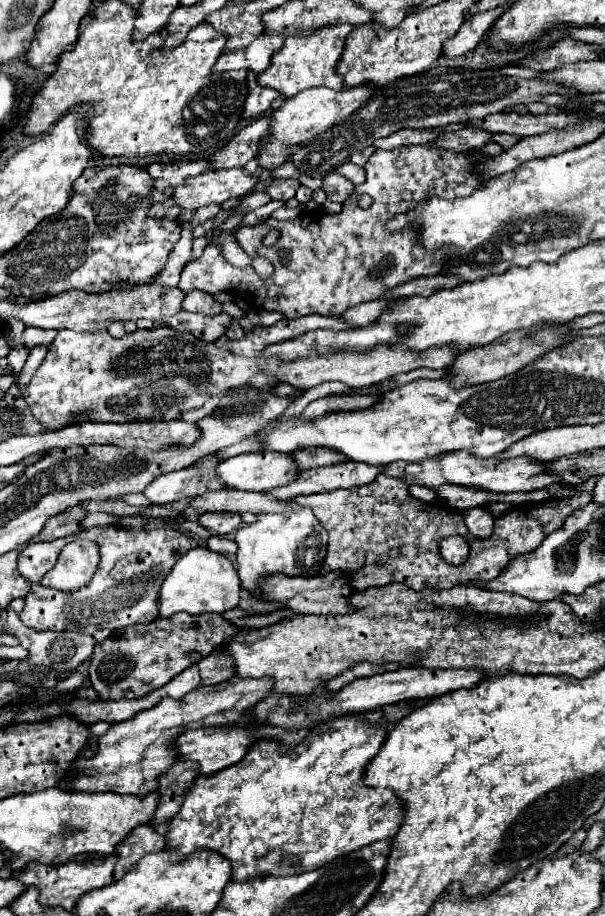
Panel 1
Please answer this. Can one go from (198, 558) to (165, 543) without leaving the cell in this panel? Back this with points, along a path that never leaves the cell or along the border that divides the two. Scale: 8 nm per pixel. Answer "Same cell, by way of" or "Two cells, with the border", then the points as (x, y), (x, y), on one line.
Two cells, with the border (159, 617), (161, 583), (164, 583), (165, 577), (169, 574), (169, 571), (172, 571), (177, 559), (180, 559), (186, 552), (199, 546)

